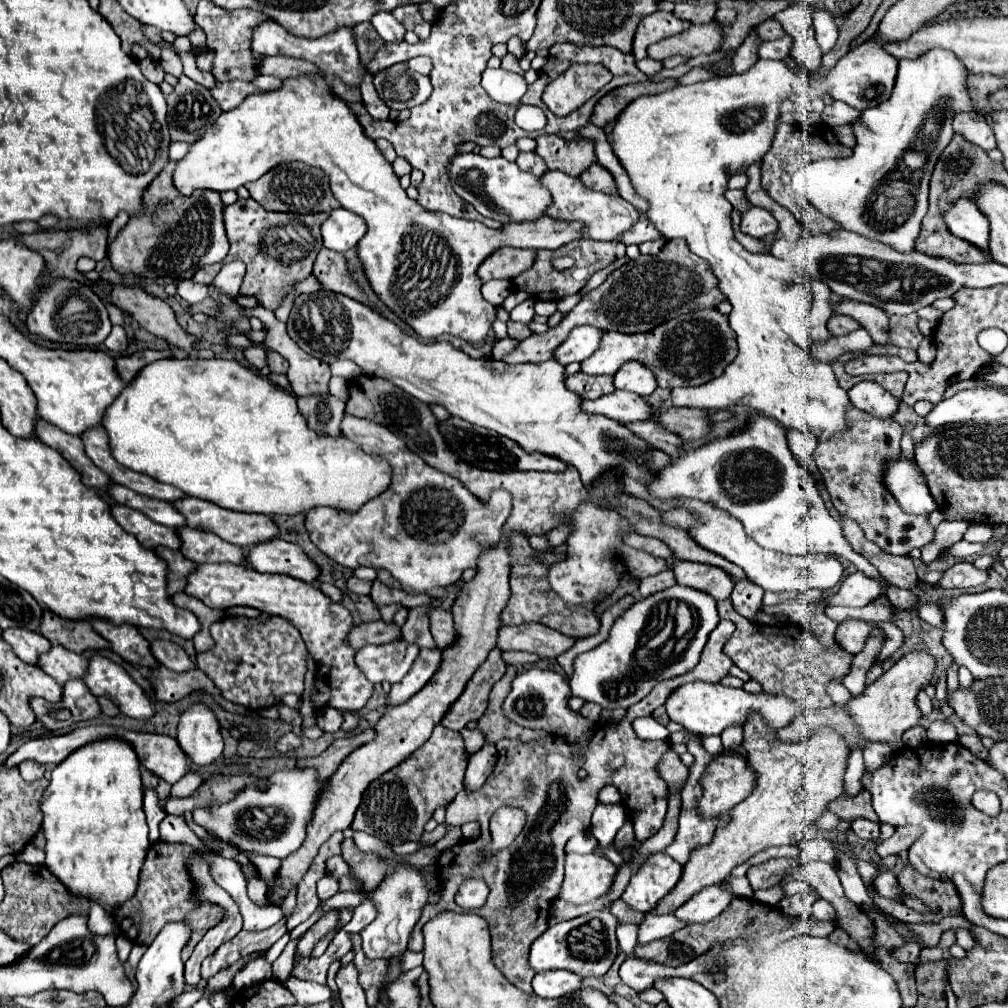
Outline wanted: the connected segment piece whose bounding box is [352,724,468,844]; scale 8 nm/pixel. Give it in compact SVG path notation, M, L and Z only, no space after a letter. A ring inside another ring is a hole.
M438 724L424 746L366 788L352 828L394 844L402 844L406 840L418 842L434 808L448 806L464 788L462 780L466 764L468 756L464 754L462 736Z

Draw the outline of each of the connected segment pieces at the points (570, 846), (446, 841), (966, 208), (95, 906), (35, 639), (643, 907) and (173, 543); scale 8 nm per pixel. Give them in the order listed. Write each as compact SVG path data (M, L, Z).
M580 834L569 840L565 846L565 851L576 852L576 854L590 854L598 846L598 840L592 834Z
M449 825L447 834L432 845L438 852L442 852L447 848L453 846L462 838L461 826Z
M958 200L950 210L944 214L944 222L948 224L950 232L962 240L968 240L982 252L988 250L988 218L976 208L970 200Z
M89 900L90 916L88 928L94 936L108 936L116 930L116 923L112 915L108 914L97 902Z
M10 628L4 634L4 640L12 646L14 654L18 658L22 658L28 664L36 664L38 656L48 652L48 648L52 648L52 644L38 632L30 632L30 630L18 630L18 628Z
M656 852L636 874L632 874L622 894L622 900L638 912L652 912L658 902L674 890L680 876L682 866L674 862L668 854Z
M112 506L112 516L126 532L134 534L138 542L148 550L154 550L158 546L166 546L172 550L180 548L180 538L176 536L176 530L152 522L142 512L136 512L126 506Z

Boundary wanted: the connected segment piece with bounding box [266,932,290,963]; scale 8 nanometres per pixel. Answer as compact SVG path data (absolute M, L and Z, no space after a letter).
M286 932L284 936L282 936L267 952L266 952L266 958L267 961L270 963L273 963L279 955L284 950L285 946L288 943L288 940L290 940L290 932Z

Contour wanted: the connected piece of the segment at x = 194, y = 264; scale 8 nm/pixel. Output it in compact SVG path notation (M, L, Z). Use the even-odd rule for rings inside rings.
M168 164L156 176L156 180L152 180L152 186L146 188L144 208L148 208L148 214L132 216L126 226L116 234L116 238L108 244L108 258L118 274L134 274L144 278L192 278L200 266L222 262L226 258L230 244L224 232L224 204L220 200L220 194L212 190L196 190L190 198L182 196L172 184L174 166L176 164Z

